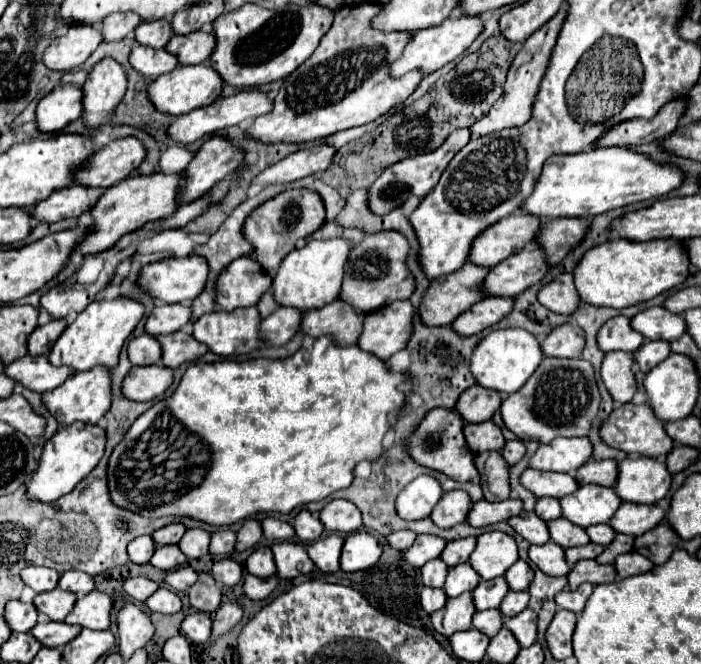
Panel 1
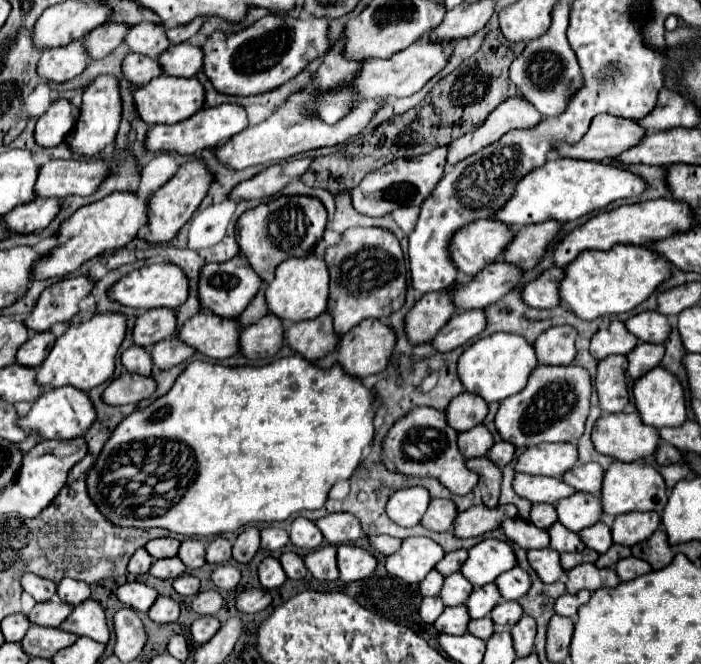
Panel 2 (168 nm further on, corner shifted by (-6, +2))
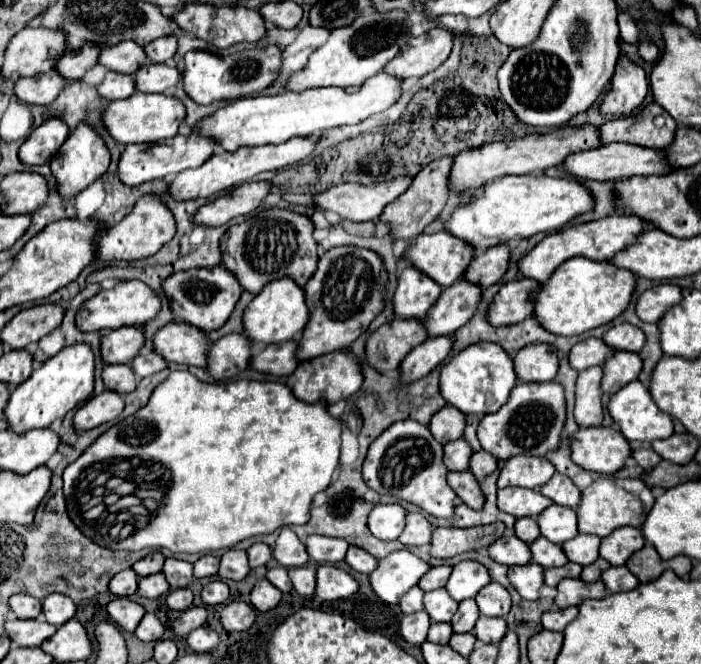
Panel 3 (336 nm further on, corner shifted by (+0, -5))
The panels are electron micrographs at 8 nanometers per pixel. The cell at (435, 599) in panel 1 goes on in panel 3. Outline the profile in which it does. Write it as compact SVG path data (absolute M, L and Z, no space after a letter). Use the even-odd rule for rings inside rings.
M418 611L418 613L406 615L400 621L400 633L412 645L422 645L426 641L428 627L430 627L430 619L428 619L426 611Z

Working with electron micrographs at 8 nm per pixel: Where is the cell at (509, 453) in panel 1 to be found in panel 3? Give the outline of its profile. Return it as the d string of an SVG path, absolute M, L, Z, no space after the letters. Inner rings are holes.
M478 451L470 459L470 469L474 477L480 481L498 469L498 461L494 459L494 455L488 455L486 451Z

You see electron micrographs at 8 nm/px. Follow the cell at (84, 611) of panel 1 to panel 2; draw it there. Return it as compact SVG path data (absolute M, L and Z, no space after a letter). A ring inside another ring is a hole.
M86 600L82 606L76 606L60 628L76 636L88 636L102 644L106 644L110 638L104 608L94 600Z

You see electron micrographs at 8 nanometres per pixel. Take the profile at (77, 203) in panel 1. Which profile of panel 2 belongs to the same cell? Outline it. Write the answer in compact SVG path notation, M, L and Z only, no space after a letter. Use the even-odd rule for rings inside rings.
M36 198L26 204L20 204L14 208L14 212L8 212L2 216L2 222L8 232L16 234L32 234L34 230L44 230L52 218L58 214L60 202L56 198Z

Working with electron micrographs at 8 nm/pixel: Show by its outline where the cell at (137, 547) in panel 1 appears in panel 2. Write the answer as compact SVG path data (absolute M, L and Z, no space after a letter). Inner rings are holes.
M140 548L128 562L128 574L144 574L150 570L150 566L152 566L152 556L148 556L144 548Z

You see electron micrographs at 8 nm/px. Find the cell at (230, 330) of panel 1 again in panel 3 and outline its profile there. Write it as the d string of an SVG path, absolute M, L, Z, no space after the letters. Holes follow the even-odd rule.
M174 321L158 329L154 335L154 347L166 361L196 367L208 365L208 333L202 333L198 327L188 323Z

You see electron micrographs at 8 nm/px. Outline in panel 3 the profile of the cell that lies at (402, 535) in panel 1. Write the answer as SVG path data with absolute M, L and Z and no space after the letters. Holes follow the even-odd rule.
M348 547L346 553L346 563L360 573L372 573L374 567L378 565L378 559L374 555L368 555L368 551L364 551L362 547Z

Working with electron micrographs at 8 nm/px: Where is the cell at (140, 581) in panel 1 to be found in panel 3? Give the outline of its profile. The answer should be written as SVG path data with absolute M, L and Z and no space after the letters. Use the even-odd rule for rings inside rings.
M118 597L114 601L108 603L108 615L126 631L134 631L140 623L140 619L144 617L144 607L128 597Z

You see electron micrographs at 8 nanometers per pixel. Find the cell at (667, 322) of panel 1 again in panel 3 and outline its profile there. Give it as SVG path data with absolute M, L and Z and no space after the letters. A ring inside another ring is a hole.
M622 323L622 325L608 329L602 339L610 347L616 347L620 351L634 351L634 353L638 353L646 343L644 331L638 329L636 325L630 325L630 323Z

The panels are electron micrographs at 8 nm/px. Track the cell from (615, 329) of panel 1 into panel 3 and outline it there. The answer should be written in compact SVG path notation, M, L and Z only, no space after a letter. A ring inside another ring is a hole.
M590 337L590 339L584 339L580 343L576 343L570 351L570 365L576 369L576 371L584 371L592 365L604 365L606 359L610 355L614 355L616 351L612 351L612 347L606 347L606 343L602 339L596 339L596 337Z

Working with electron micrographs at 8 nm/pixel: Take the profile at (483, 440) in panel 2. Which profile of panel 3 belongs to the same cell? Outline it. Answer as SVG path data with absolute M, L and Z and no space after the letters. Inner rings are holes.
M456 439L444 445L444 463L450 471L466 471L468 469L468 459L472 457L472 447L468 445L468 441Z

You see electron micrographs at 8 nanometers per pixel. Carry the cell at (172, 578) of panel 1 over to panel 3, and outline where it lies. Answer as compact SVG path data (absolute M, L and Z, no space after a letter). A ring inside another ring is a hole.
M172 589L172 591L168 591L168 597L166 597L166 605L170 607L170 609L176 609L176 611L184 611L184 609L188 609L190 605L192 605L192 599L194 599L194 595L192 595L192 591L190 589Z

